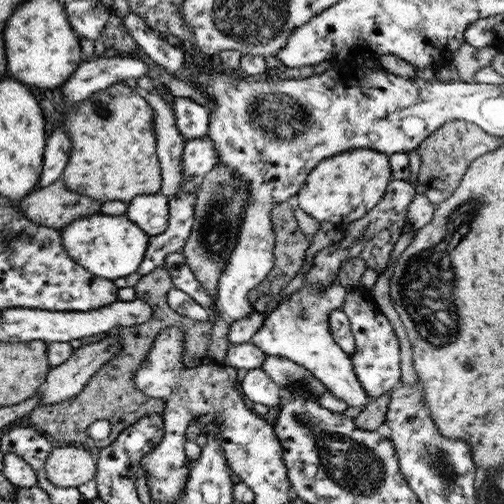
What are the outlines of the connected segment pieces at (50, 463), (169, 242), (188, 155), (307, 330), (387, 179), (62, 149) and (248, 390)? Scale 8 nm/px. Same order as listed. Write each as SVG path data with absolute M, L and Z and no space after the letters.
M83 446L57 447L45 460L46 477L61 489L77 488L95 478L96 461L89 449Z
M178 191L169 199L169 225L161 235L152 235L143 261L138 267L139 275L150 274L165 266L166 257L179 252L186 244L193 225L196 194Z
M207 136L186 141L183 149L181 158L182 185L185 184L187 178L206 175L219 164L213 142Z
M336 280L332 281L323 291L312 285L304 285L298 292L287 296L269 315L264 324L250 340L265 356L280 356L306 368L324 386L332 396L346 402L349 407L366 408L372 399L359 383L351 357L340 349L330 331L330 311L342 309L345 301L345 288Z
M350 149L320 161L294 196L295 206L316 220L340 225L362 218L380 202L392 181L389 155L372 149Z
M56 126L56 130L50 134L45 144L38 188L50 186L62 176L68 156L70 156L70 138L66 132L60 130L60 126Z
M261 368L248 371L238 388L250 405L260 403L270 408L280 405L280 387Z

